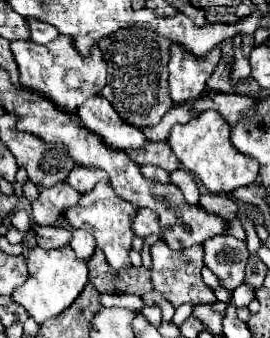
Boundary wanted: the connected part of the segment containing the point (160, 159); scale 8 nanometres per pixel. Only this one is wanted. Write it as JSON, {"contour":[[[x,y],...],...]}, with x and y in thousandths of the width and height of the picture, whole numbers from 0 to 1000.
{"contour":[[[548,420],[533,444],[474,444],[474,462],[504,473],[519,491],[570,485],[622,509],[644,509],[652,497],[667,497],[644,450],[630,450],[630,432],[615,420]]]}

